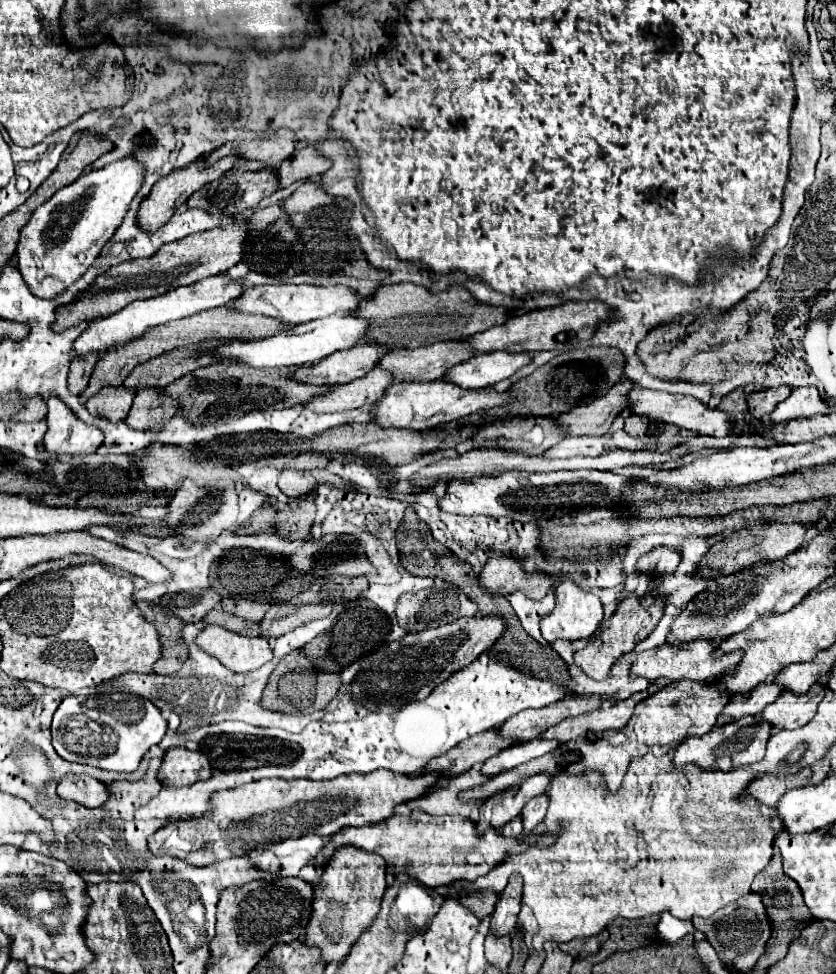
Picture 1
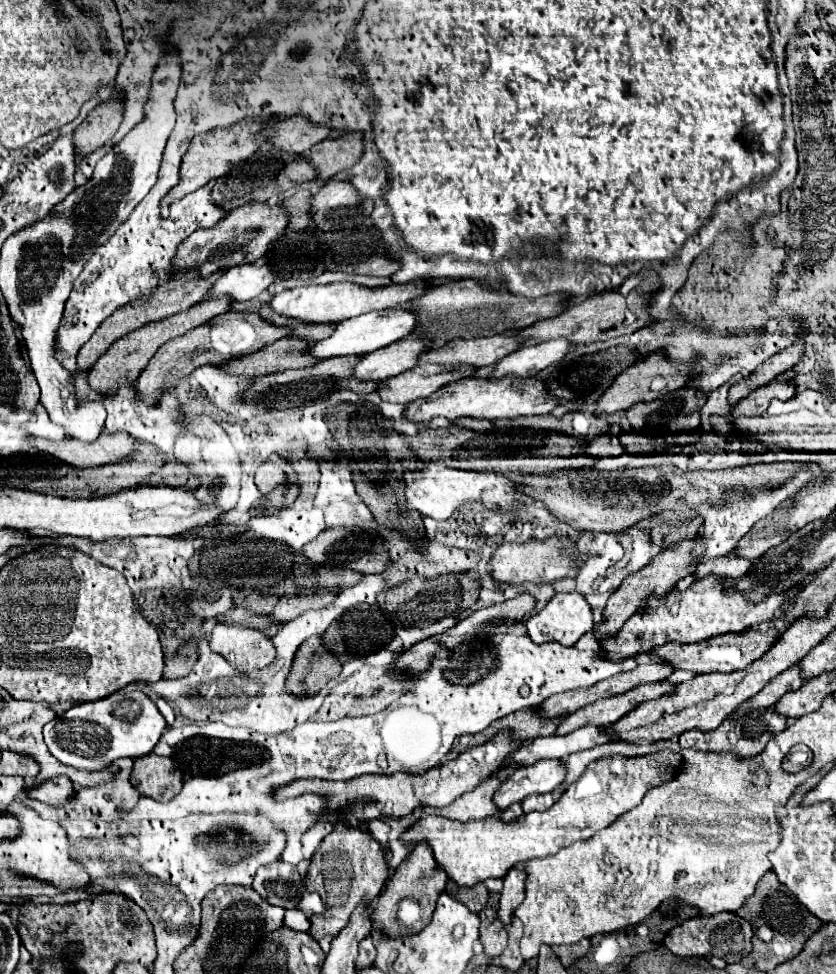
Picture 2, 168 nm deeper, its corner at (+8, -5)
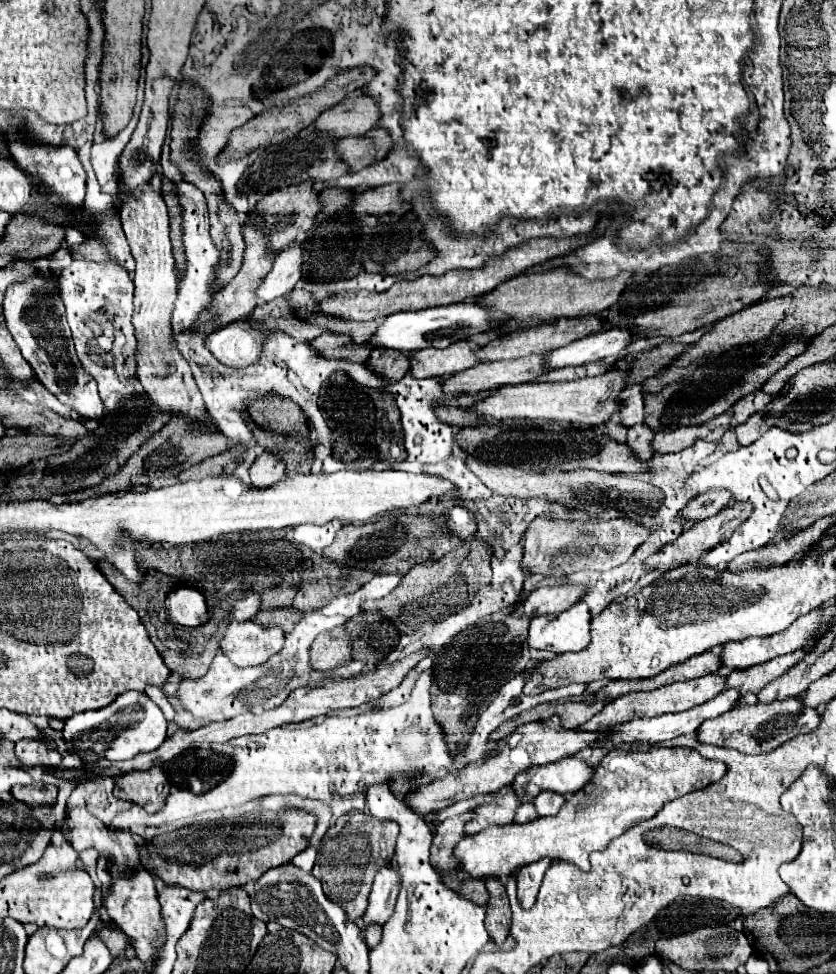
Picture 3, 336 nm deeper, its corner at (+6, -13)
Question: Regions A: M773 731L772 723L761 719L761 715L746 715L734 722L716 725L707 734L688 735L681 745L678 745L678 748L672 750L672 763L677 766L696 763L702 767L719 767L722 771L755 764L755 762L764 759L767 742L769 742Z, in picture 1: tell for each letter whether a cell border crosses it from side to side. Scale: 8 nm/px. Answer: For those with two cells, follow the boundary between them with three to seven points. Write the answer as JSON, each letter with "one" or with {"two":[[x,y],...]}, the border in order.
{"A":"one"}

